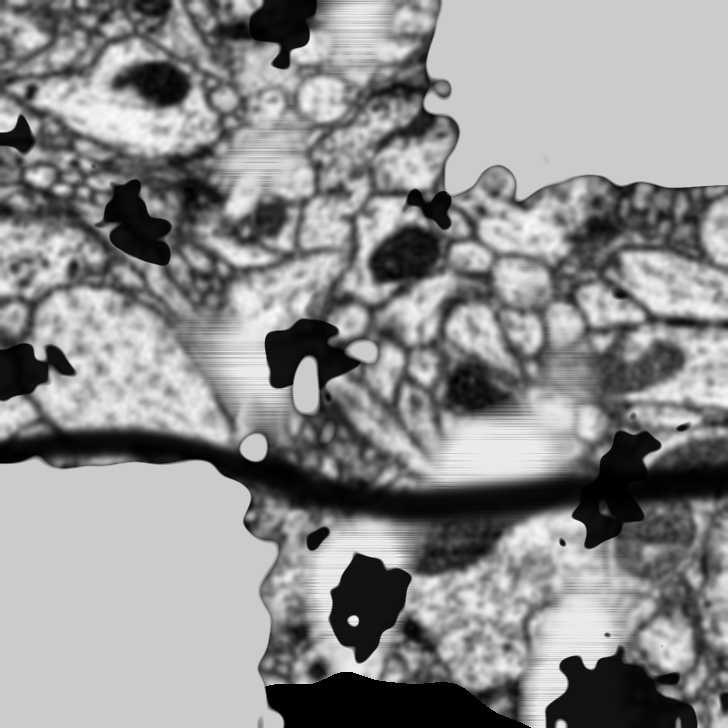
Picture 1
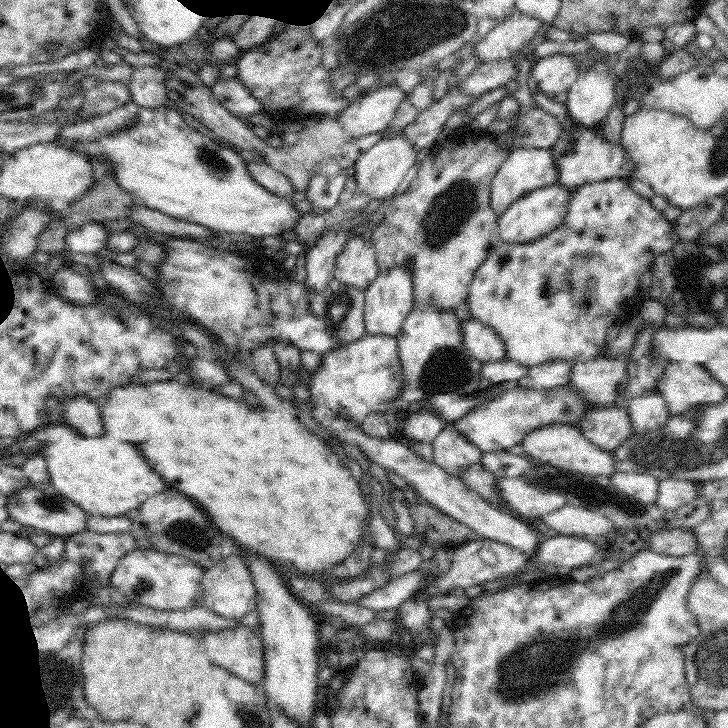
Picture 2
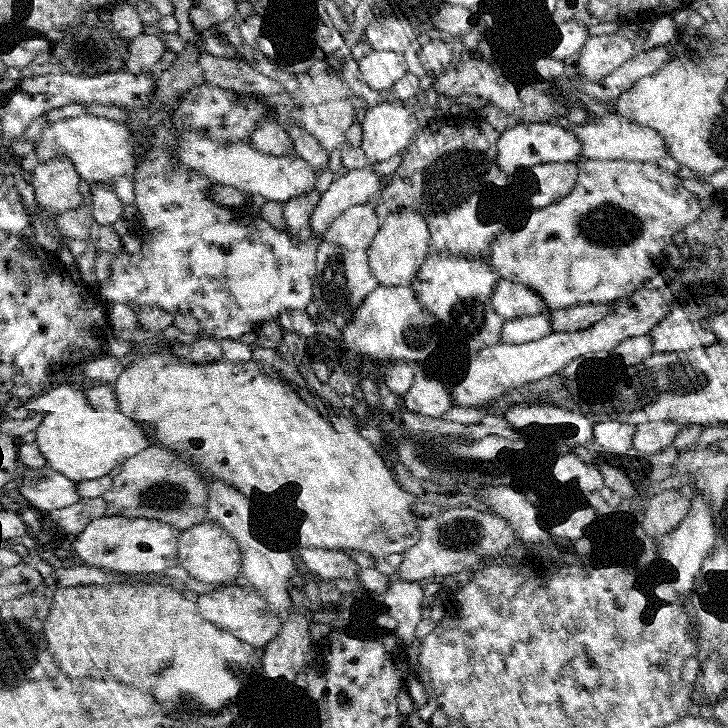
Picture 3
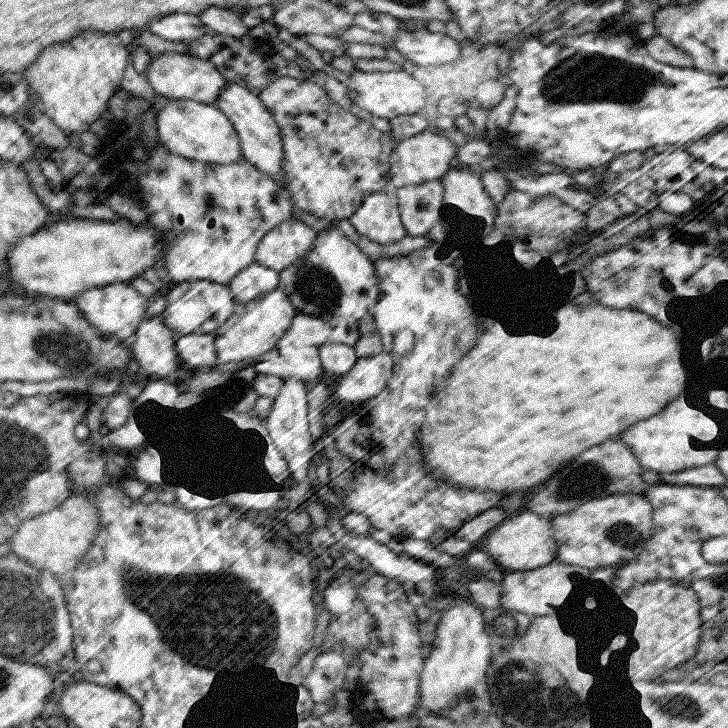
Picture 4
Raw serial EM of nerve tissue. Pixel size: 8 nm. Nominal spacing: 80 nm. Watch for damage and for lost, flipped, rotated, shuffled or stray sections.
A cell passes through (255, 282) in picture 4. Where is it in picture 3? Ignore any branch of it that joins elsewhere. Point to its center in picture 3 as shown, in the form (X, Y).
(527, 329)

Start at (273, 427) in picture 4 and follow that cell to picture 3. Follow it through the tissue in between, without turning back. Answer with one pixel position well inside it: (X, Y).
(430, 396)

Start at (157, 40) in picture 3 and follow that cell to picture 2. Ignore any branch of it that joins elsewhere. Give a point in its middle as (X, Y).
(109, 95)

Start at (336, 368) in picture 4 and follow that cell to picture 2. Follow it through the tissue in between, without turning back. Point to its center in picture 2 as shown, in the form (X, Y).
(428, 426)

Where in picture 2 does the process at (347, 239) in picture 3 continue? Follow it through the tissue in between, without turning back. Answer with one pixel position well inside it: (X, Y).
(358, 263)

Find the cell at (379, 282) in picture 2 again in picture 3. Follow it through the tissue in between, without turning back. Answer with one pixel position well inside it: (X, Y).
(402, 245)

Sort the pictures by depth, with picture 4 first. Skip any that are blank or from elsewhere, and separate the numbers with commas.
4, 1, 2, 3

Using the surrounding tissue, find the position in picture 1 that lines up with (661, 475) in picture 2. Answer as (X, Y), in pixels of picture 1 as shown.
(583, 395)

